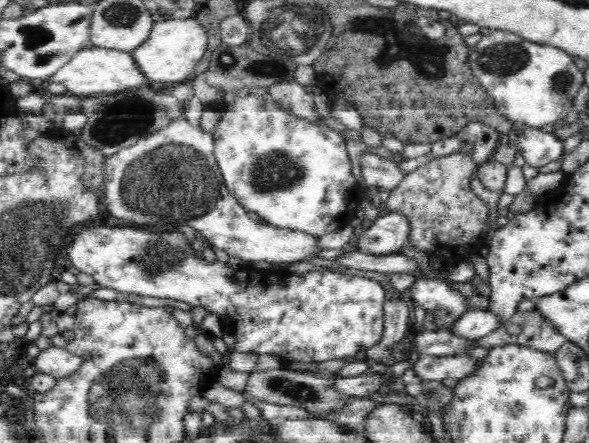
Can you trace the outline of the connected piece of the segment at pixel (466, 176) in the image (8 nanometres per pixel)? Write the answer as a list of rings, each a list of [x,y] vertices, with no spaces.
[[[466,137],[460,141],[460,147],[454,149],[450,155],[435,157],[425,165],[408,172],[406,177],[391,190],[382,208],[382,211],[399,211],[407,215],[412,227],[409,244],[423,252],[424,256],[428,256],[433,264],[443,264],[444,268],[451,268],[471,255],[472,249],[482,239],[483,226],[489,221],[491,214],[491,205],[476,195],[471,188],[475,171],[478,169],[473,154],[474,144],[473,137]]]

